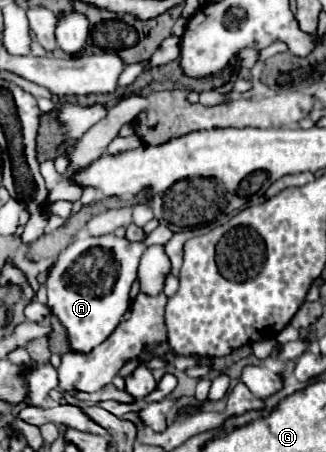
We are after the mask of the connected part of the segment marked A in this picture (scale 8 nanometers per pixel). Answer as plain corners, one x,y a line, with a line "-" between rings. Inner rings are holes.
161,223
146,240
140,242
119,239
115,235
87,237
71,243
67,253
59,255
45,283
49,297
47,305
67,329
73,351
89,353
113,333
127,309
129,291
137,279
135,269
139,267
143,252
151,245
165,245
172,236
167,225

